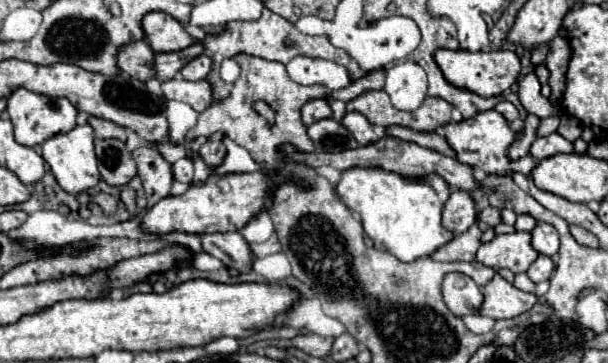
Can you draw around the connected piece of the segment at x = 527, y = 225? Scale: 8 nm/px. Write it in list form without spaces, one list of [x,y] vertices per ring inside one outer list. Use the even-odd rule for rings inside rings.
[[[519,214],[519,216],[517,216],[517,222],[515,222],[515,228],[517,228],[517,230],[531,232],[535,226],[537,226],[537,220],[535,220],[531,214]]]

